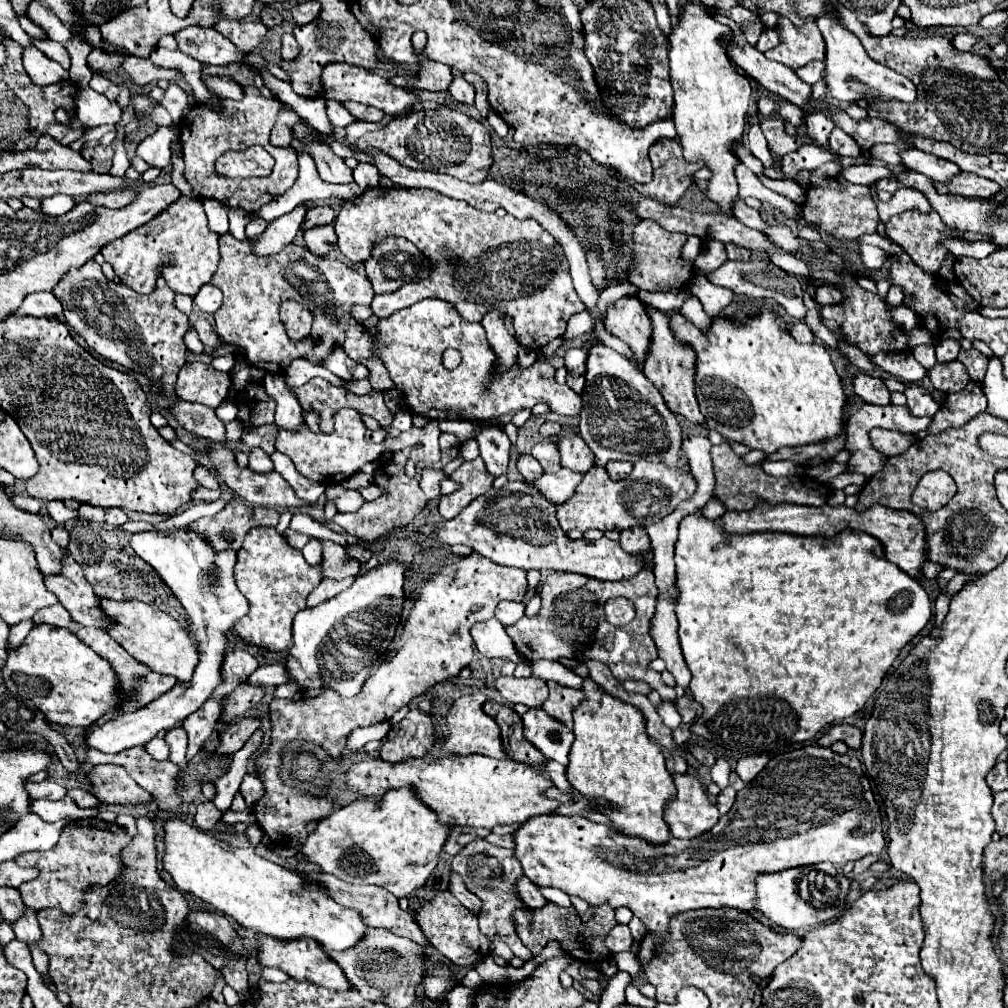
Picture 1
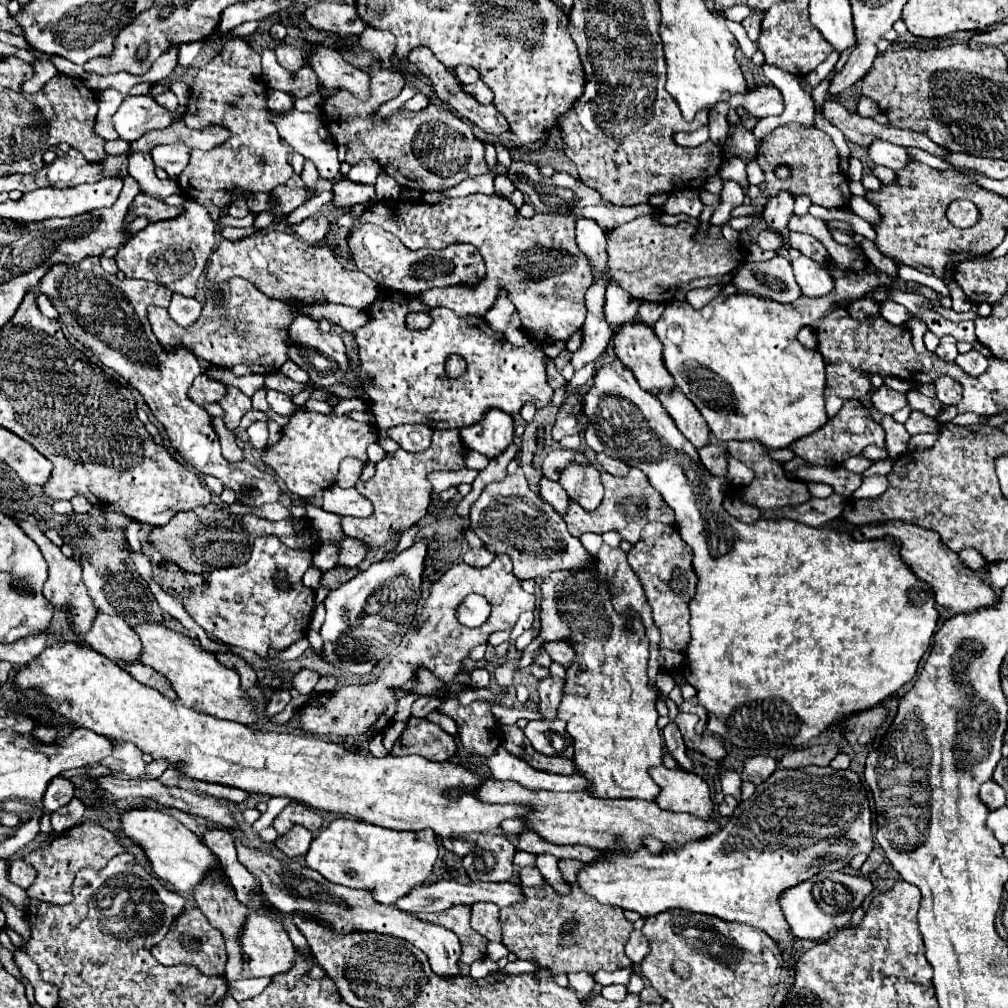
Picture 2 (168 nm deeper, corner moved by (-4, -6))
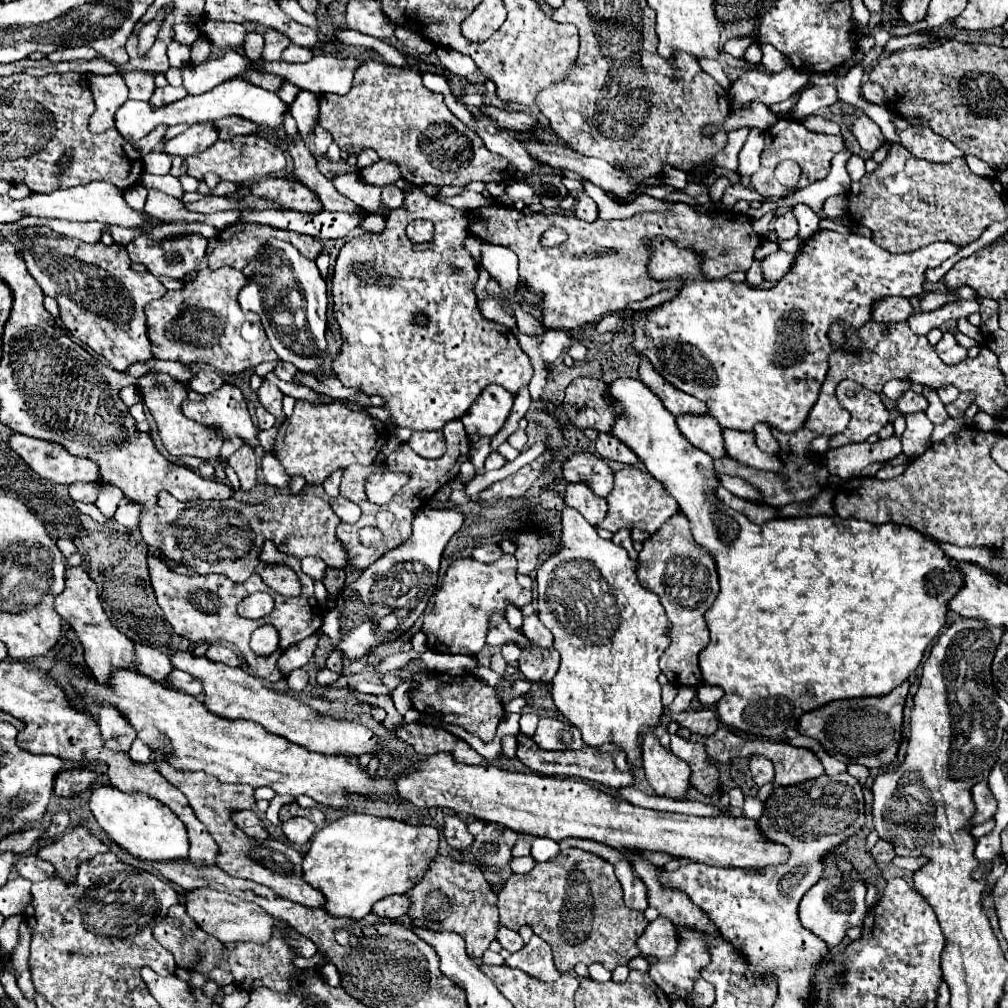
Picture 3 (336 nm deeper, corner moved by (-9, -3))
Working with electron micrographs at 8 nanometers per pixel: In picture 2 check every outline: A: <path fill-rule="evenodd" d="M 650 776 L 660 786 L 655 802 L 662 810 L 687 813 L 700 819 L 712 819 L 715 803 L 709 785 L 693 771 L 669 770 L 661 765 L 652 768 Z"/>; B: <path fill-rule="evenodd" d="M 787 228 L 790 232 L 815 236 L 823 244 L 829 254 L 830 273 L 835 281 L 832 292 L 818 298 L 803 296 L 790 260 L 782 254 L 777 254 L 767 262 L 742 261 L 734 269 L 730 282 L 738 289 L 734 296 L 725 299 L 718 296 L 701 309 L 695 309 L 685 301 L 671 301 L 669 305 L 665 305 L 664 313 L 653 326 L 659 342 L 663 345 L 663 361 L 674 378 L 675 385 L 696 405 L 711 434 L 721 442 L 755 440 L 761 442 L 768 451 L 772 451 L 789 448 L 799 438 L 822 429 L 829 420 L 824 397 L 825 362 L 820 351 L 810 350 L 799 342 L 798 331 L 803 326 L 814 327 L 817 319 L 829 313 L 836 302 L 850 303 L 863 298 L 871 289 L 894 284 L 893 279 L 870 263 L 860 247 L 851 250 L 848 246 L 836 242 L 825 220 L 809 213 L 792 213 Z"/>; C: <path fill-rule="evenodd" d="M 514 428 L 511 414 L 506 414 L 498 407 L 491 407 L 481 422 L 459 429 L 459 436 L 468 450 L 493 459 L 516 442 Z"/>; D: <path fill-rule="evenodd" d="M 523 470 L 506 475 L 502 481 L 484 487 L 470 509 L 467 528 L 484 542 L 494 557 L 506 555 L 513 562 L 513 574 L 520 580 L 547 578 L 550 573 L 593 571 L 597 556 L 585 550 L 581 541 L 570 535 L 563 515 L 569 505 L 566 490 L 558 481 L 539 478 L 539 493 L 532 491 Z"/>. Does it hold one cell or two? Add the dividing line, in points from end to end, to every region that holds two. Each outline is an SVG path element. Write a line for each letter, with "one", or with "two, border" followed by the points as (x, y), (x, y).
A: one
B: two, border (738, 293), (743, 292), (787, 303), (793, 302), (801, 294)
C: one
D: two, border (538, 494), (550, 504), (562, 515)

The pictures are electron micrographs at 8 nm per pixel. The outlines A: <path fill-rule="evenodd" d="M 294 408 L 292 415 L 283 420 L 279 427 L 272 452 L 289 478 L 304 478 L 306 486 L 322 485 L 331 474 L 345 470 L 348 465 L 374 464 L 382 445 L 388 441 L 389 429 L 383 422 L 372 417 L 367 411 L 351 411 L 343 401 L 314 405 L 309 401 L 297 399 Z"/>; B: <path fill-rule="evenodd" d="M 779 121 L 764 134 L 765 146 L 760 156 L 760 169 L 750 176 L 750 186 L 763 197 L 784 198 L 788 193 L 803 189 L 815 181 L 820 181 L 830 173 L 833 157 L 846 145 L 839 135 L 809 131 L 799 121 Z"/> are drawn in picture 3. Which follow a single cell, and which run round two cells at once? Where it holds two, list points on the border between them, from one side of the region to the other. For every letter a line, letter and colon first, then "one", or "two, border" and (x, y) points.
A: one
B: two, border (798, 187), (798, 165), (791, 159), (782, 160), (774, 168), (773, 173), (789, 192)

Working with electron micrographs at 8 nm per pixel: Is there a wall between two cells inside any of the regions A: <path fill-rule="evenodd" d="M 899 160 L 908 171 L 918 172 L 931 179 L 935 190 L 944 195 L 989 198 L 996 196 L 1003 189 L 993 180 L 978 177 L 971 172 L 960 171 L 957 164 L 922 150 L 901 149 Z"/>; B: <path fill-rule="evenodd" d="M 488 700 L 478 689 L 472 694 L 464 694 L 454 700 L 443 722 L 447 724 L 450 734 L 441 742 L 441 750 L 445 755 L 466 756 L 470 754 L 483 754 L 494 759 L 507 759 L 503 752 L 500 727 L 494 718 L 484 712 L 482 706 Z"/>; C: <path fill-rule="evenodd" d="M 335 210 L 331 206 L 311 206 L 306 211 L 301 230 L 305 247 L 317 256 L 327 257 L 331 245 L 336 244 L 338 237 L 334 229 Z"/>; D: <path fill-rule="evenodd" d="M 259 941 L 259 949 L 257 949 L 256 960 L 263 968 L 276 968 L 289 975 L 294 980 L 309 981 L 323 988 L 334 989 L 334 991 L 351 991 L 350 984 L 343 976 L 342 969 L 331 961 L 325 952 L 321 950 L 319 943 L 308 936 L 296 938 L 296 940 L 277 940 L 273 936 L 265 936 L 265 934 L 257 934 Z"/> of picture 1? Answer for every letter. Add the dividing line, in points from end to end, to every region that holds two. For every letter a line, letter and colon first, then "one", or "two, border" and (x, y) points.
A: two, border (960, 171), (945, 182), (933, 181)
B: one
C: two, border (333, 224), (315, 224), (303, 231)
D: one

